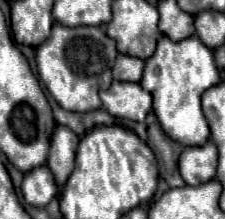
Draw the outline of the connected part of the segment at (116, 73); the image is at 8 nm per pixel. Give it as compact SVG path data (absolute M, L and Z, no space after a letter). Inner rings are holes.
M119 54L115 68L113 68L113 78L127 80L127 82L139 82L143 76L143 68L145 68L145 62L141 58Z

